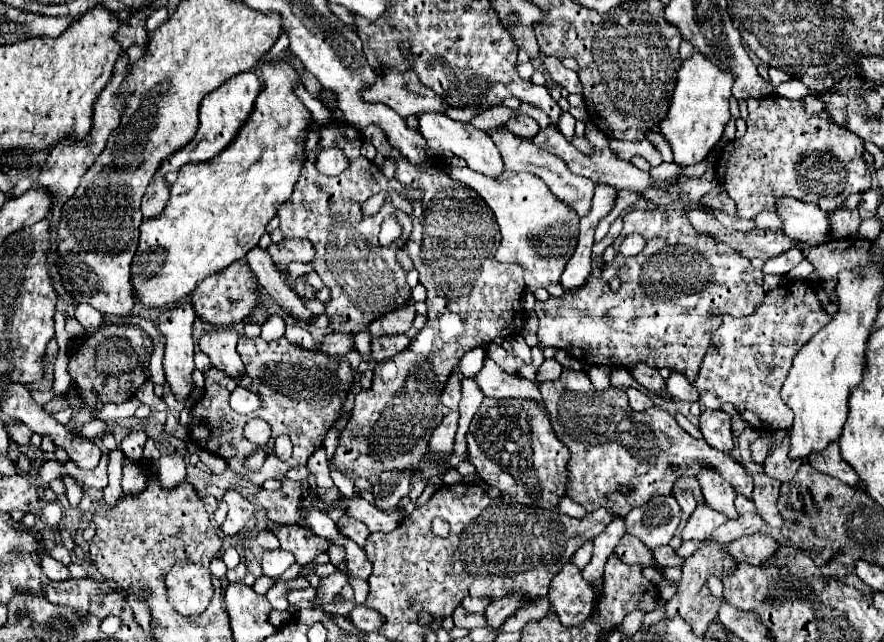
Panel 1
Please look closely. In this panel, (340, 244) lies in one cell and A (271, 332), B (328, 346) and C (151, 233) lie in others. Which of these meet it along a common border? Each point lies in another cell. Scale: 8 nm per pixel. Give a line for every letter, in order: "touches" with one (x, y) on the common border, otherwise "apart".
A: apart
B: touches (343, 331)
C: touches (292, 190)

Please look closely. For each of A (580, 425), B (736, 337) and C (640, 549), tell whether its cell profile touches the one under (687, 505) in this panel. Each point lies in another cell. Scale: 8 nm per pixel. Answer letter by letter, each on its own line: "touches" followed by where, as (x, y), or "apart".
A: touches (678, 478)
B: apart
C: apart

